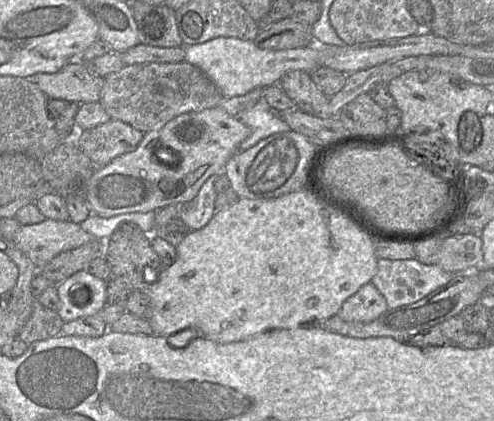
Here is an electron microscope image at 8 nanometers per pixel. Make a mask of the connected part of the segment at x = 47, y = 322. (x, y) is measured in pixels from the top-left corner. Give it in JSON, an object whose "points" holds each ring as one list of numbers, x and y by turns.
{"points":[[35,300,33,311,17,338,30,345,61,334,64,321,60,315]]}

